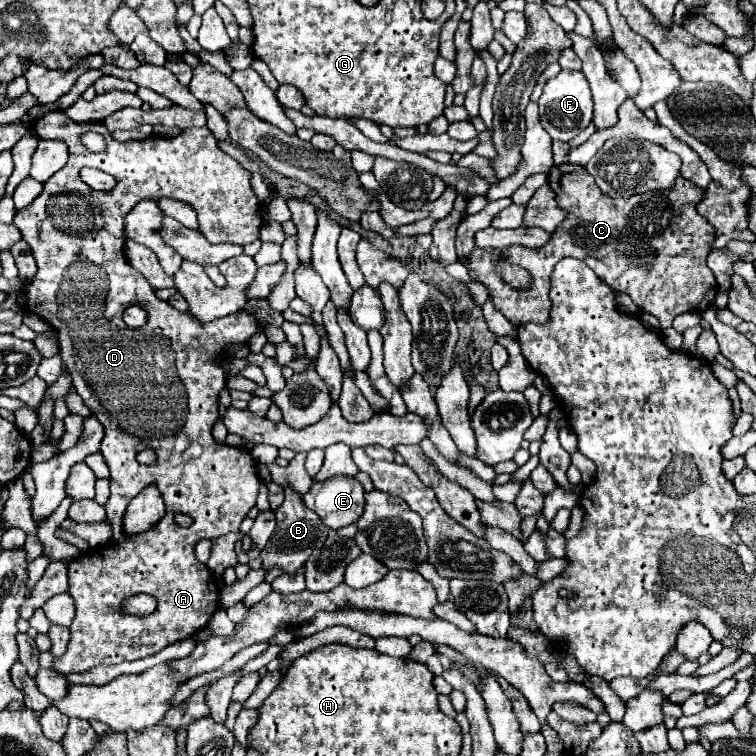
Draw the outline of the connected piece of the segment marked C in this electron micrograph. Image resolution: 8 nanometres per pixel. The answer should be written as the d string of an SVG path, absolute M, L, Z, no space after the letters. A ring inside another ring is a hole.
M562 163L550 169L548 185L556 193L556 203L566 211L566 217L546 245L538 249L512 245L492 251L476 247L468 255L478 281L488 287L496 309L512 325L528 321L546 323L550 311L550 273L564 257L586 261L586 265L590 265L590 269L614 291L628 293L642 311L654 315L662 329L672 327L676 315L688 311L702 313L714 303L718 285L714 273L706 265L706 257L712 251L716 229L698 215L696 203L702 199L702 189L692 181L678 177L670 189L654 189L628 199L612 199L600 191L584 167ZM500 263L524 267L532 277L532 285L526 289L510 287L498 277L496 265Z

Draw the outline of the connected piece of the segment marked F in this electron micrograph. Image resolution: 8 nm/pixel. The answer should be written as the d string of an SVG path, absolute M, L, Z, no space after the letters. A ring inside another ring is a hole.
M562 69L556 77L548 79L542 97L538 99L538 105L540 105L542 127L548 131L552 139L570 141L592 121L592 95L582 71Z

